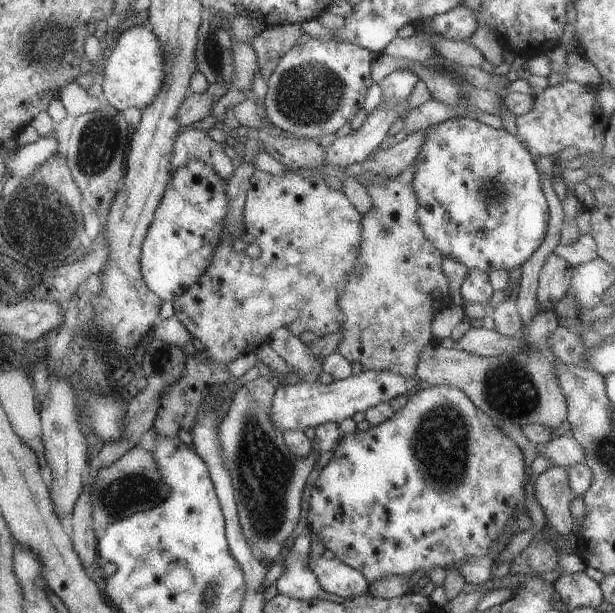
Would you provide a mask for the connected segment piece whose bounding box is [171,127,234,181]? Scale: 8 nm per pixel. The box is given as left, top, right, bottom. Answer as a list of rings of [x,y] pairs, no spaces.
[[[188,127],[173,142],[171,174],[194,159],[206,161],[226,181],[234,172],[234,164],[222,143],[214,141],[206,131]]]

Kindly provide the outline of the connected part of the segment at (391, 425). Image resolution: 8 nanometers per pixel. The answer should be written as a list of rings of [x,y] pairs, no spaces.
[[[448,385],[423,386],[414,394],[408,396],[404,408],[399,409],[388,420],[377,425],[371,425],[366,431],[356,430],[345,434],[333,447],[334,453],[328,464],[324,466],[313,485],[310,496],[308,520],[310,533],[317,533],[325,548],[332,550],[340,562],[359,570],[370,583],[382,580],[388,576],[408,577],[418,570],[428,574],[434,568],[442,567],[458,570],[460,565],[468,562],[469,558],[480,558],[490,552],[490,546],[495,543],[498,535],[506,528],[510,517],[518,511],[526,509],[524,505],[524,485],[528,480],[524,454],[515,441],[512,441],[500,429],[488,414],[481,411],[458,387]]]

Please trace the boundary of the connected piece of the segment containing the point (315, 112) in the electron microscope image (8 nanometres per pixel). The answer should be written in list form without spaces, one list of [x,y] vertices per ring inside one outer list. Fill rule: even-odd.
[[[310,37],[308,42],[294,45],[266,82],[268,119],[297,137],[319,140],[324,134],[336,132],[363,106],[366,90],[374,82],[370,72],[372,60],[371,50],[338,37]]]

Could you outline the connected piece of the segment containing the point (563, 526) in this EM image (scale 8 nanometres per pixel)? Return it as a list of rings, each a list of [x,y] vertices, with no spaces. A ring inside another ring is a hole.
[[[554,465],[538,475],[534,494],[542,505],[547,523],[561,535],[574,532],[575,518],[571,511],[571,501],[577,494],[569,485],[568,467]]]

